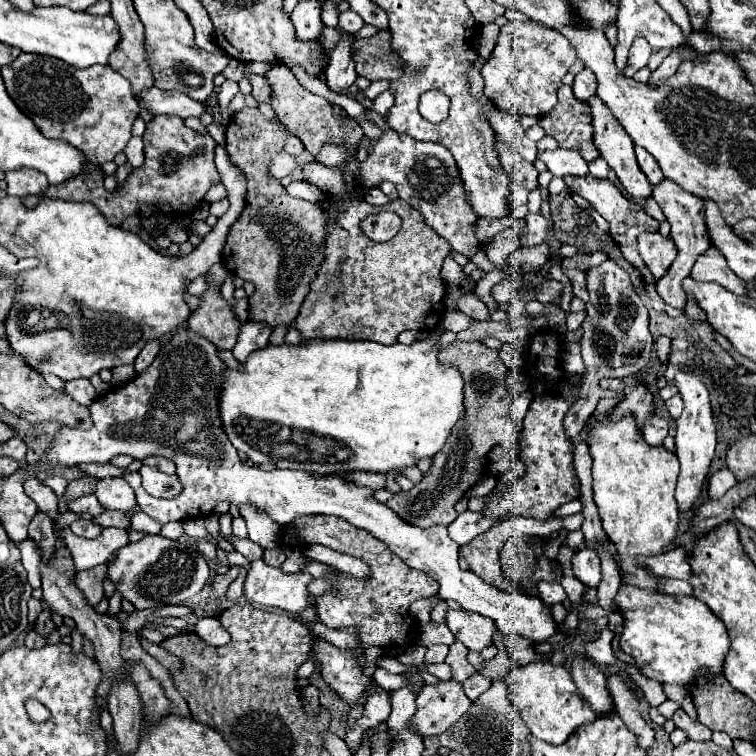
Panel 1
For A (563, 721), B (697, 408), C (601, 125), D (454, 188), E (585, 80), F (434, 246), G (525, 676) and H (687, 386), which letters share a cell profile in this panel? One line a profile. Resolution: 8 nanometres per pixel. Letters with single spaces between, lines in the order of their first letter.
A G
B H
C
D
E
F

